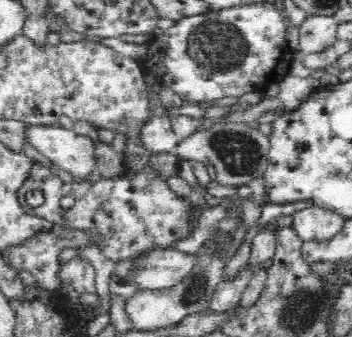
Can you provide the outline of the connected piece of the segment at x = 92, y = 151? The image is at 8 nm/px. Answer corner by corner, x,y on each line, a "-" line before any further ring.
30,125
28,130
28,142
32,144
52,164
62,168
64,172
70,172
75,180
84,181
88,174
96,174
98,160
96,160
96,141
92,141
88,135
76,134
58,125

